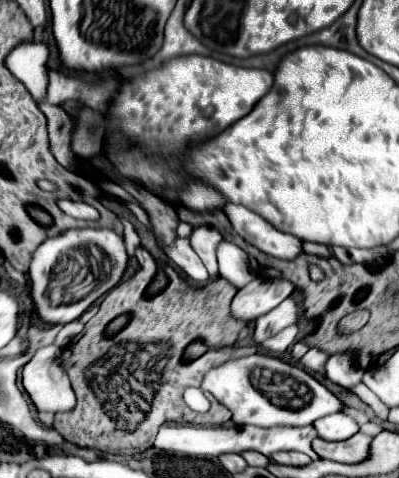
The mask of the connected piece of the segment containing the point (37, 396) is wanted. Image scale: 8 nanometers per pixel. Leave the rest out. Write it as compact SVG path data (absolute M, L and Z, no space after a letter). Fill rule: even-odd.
M51 344L42 347L21 371L21 381L37 411L71 411L77 405L69 377L61 367L62 349Z

